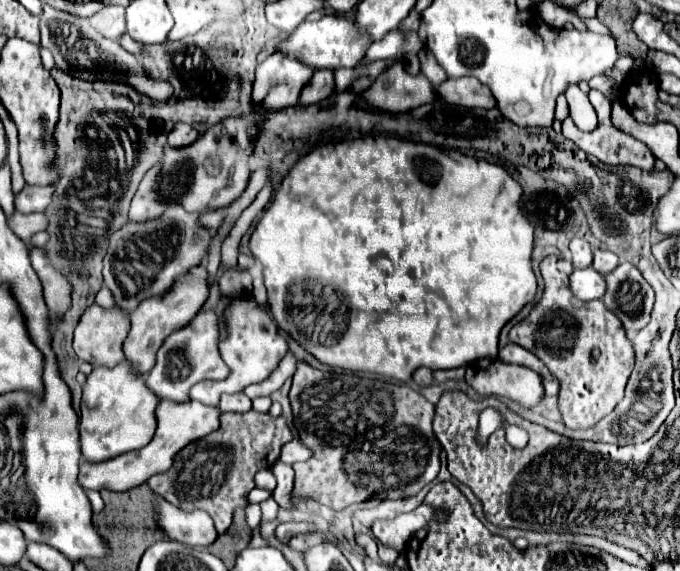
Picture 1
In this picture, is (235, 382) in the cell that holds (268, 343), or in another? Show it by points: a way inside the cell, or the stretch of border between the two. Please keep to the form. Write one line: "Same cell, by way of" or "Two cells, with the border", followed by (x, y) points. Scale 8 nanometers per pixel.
Same cell, by way of (252, 362)

